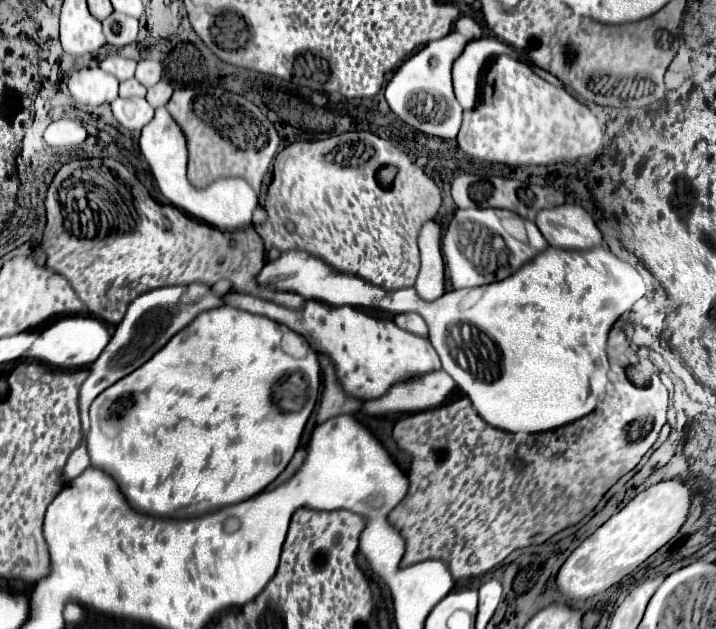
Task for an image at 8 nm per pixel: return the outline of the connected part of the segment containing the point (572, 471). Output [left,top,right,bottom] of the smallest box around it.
[390,323,669,579]

